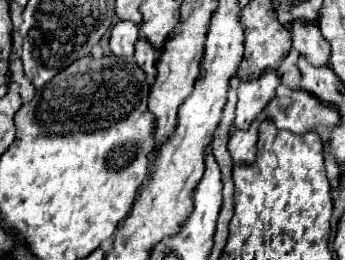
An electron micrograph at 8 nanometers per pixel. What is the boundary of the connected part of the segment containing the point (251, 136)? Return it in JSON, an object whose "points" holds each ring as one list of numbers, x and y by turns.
{"points":[[257,118,247,130,239,130,239,128,231,130,227,146,229,146,229,154,231,154,233,164,253,164,259,126,261,126,261,118]]}

